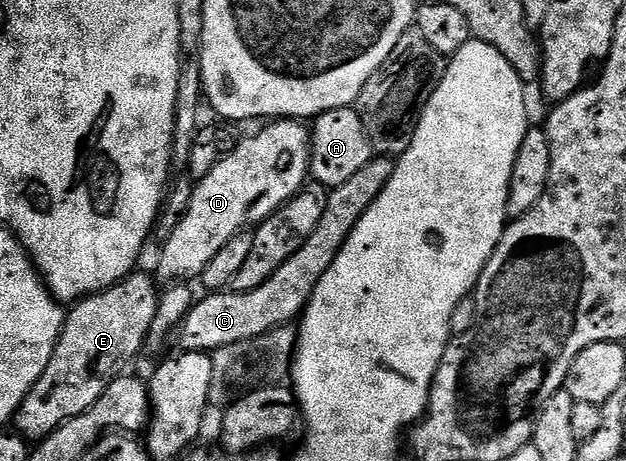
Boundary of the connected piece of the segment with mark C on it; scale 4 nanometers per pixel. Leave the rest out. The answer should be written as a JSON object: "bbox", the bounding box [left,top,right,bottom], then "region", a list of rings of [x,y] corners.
{"bbox":[176,156,394,352],"region":[[[374,156],[368,164],[364,164],[364,168],[360,168],[360,172],[355,172],[349,180],[344,180],[344,184],[333,187],[328,193],[328,205],[324,207],[324,216],[320,224],[316,224],[316,232],[312,232],[312,236],[304,240],[300,252],[288,256],[288,260],[284,260],[284,264],[280,264],[280,268],[276,268],[276,272],[272,272],[272,276],[268,276],[268,280],[264,280],[260,288],[252,288],[252,292],[236,292],[230,288],[225,292],[207,293],[205,295],[207,298],[199,297],[194,307],[184,316],[182,323],[176,327],[176,339],[178,338],[179,344],[182,345],[179,347],[183,351],[200,350],[203,352],[217,352],[224,346],[236,348],[240,346],[240,342],[250,342],[253,338],[261,340],[277,326],[293,323],[310,303],[316,284],[320,284],[320,276],[324,276],[324,272],[332,268],[332,260],[336,260],[340,248],[344,248],[348,236],[352,236],[352,228],[360,224],[360,216],[368,212],[372,200],[376,200],[376,196],[384,192],[388,180],[392,180],[393,171],[394,162],[389,157]]]}

